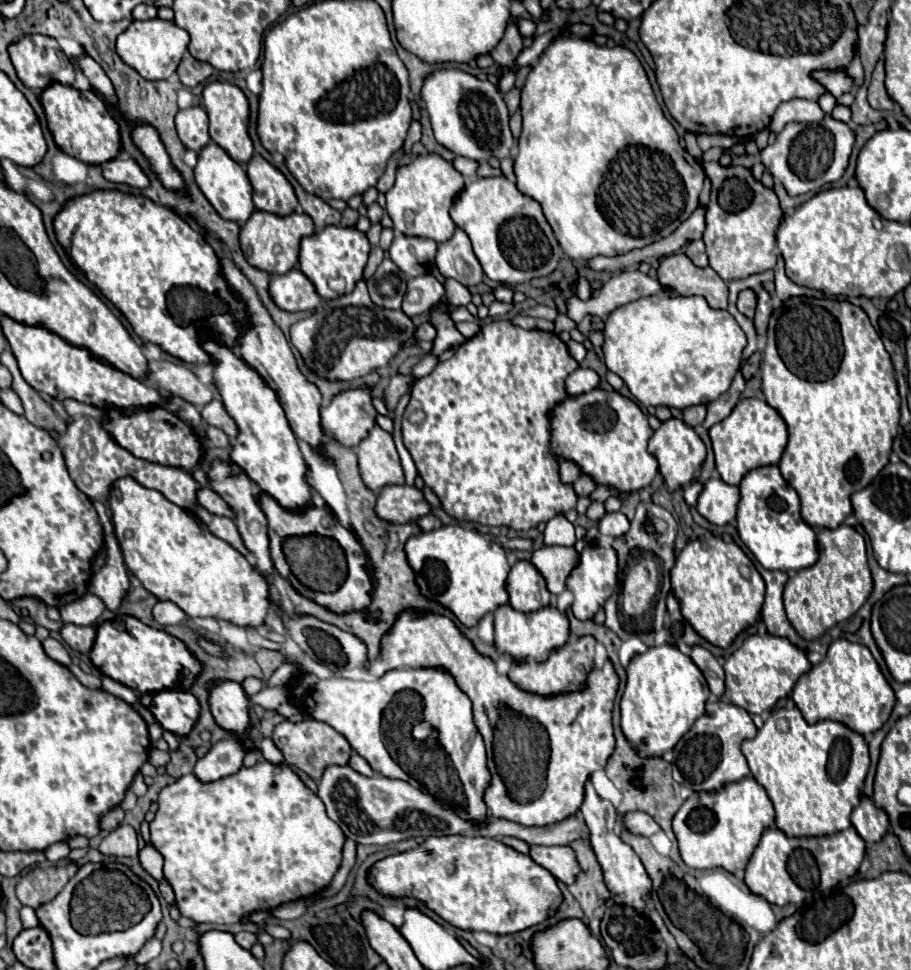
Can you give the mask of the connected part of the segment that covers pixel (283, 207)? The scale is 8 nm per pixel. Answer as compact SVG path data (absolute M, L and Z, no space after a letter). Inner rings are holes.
M254 155L248 161L246 173L254 187L256 209L276 215L288 215L298 207L298 199L290 181L284 177L280 169L270 165L264 157Z

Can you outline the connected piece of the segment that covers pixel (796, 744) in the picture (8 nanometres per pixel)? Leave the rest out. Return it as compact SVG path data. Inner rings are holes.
M776 709L754 739L742 743L752 777L766 789L776 809L776 827L788 837L832 835L850 827L850 813L860 801L870 767L868 743L840 721L806 723L800 709ZM786 717L790 731L780 733L776 719Z

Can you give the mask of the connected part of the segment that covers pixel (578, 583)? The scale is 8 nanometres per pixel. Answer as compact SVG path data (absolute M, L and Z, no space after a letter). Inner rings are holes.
M586 547L566 583L574 593L574 615L578 619L594 617L618 585L616 553L604 547Z

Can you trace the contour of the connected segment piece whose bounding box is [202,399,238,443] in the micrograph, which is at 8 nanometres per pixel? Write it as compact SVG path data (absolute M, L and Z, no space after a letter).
M210 401L204 409L202 409L202 419L206 419L210 425L214 425L214 427L218 427L218 429L222 429L228 437L230 437L230 441L234 443L236 441L236 435L238 435L238 427L236 427L236 423L234 423L234 419L228 415L228 411L226 411L226 407L224 407L224 403L222 401Z

